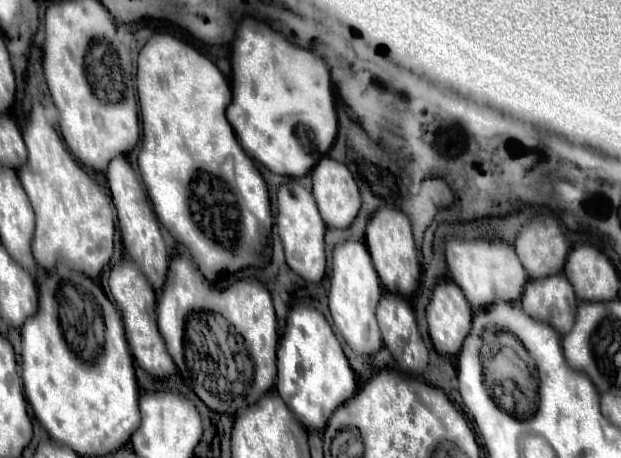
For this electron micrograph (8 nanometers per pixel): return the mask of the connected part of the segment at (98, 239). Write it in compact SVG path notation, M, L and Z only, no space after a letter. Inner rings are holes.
M36 100L32 104L30 116L26 120L26 126L22 130L26 148L28 148L28 160L22 170L18 170L18 178L32 202L34 214L36 214L36 230L32 238L32 254L38 262L38 266L50 270L58 262L68 262L74 270L84 272L92 280L100 276L102 268L110 262L112 250L114 250L114 234L116 234L116 224L114 224L114 206L112 206L112 196L96 182L96 178L66 150L60 134L48 124L44 118L44 106Z

